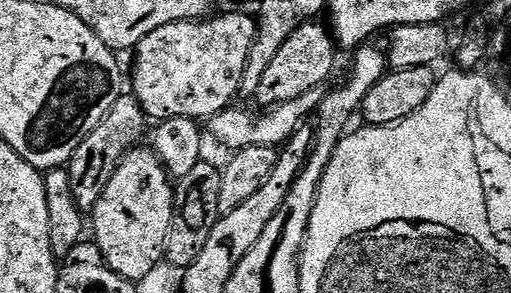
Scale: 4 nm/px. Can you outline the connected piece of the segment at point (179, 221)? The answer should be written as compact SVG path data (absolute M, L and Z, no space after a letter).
M202 161L187 173L187 177L179 180L175 187L175 206L173 209L173 228L165 242L165 259L173 262L178 269L190 267L203 253L207 245L207 237L211 237L211 229L215 229L222 213L219 209L219 185L222 168L212 167L209 161Z

